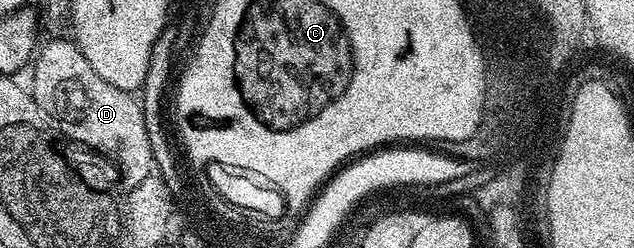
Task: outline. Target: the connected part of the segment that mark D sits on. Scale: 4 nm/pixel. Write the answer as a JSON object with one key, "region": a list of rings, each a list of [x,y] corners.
{"region":[[[70,38],[45,43],[38,48],[30,68],[29,90],[37,105],[41,105],[52,124],[60,132],[63,130],[62,134],[68,140],[114,160],[121,172],[122,182],[127,183],[128,188],[141,185],[145,177],[152,175],[155,167],[142,102],[132,92],[117,89],[117,85],[109,85],[109,81],[97,77],[93,65],[85,61],[85,53],[81,53]]]}

